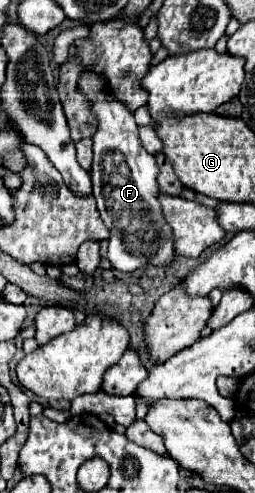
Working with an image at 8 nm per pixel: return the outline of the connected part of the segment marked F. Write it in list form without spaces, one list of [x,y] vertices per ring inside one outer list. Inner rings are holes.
[[[84,69],[78,79],[78,87],[82,89],[84,97],[90,97],[94,101],[94,117],[98,117],[98,129],[94,133],[94,163],[92,163],[92,193],[98,203],[98,211],[106,227],[112,231],[110,235],[110,247],[108,247],[108,259],[114,269],[118,271],[136,271],[144,263],[152,265],[168,265],[174,257],[174,245],[172,245],[172,233],[166,225],[160,203],[156,199],[158,183],[158,167],[156,161],[146,149],[142,149],[140,137],[138,137],[138,125],[134,121],[134,115],[122,101],[114,101],[110,93],[104,93],[102,89],[104,77],[98,77],[98,73]],[[112,161],[122,161],[122,167],[118,169]]]

